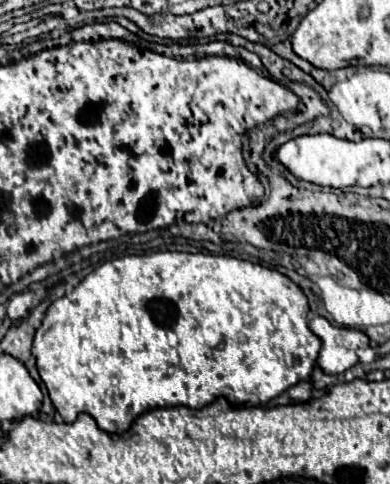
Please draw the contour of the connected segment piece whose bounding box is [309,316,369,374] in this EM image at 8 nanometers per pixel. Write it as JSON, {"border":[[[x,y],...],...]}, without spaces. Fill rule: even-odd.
{"border":[[[313,316],[309,328],[323,342],[317,364],[323,368],[325,374],[343,374],[345,370],[353,368],[359,362],[355,350],[369,348],[369,336],[365,332],[333,326],[323,316]]]}

